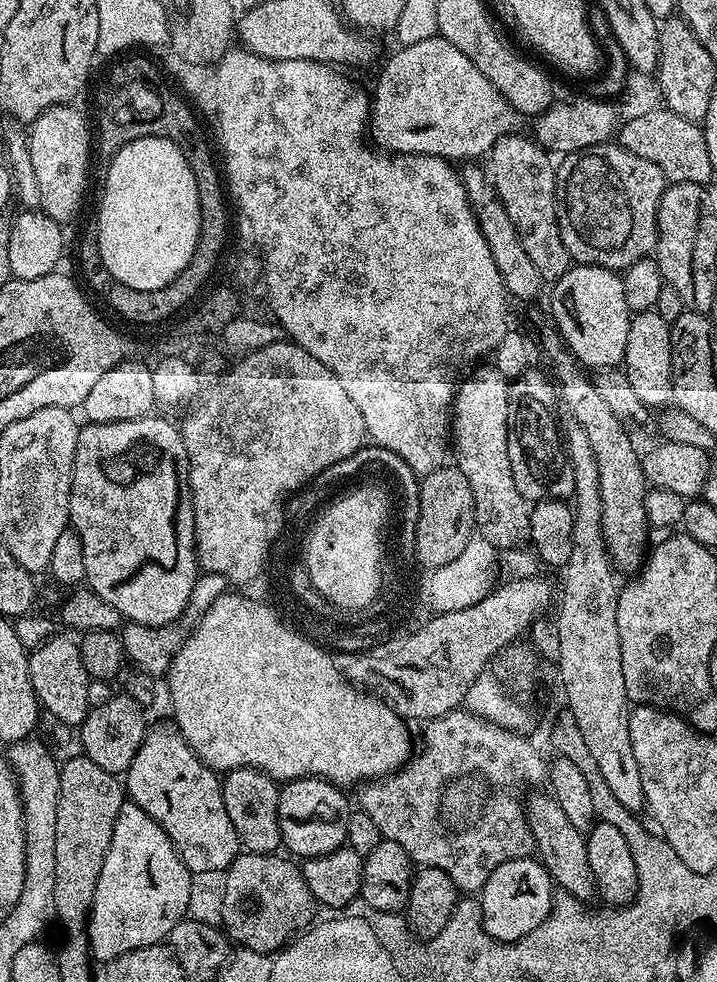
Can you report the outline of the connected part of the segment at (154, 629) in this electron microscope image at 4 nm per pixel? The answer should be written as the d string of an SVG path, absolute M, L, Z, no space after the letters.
M204 572L197 575L194 582L194 590L190 590L190 602L186 602L186 610L174 622L163 624L162 626L125 623L119 629L118 635L124 644L127 659L131 662L133 660L136 663L135 667L139 671L157 678L163 677L167 673L168 667L172 664L172 657L184 645L186 638L190 638L192 629L204 617L204 612L218 597L229 591L229 588L228 581L223 580L217 572Z

